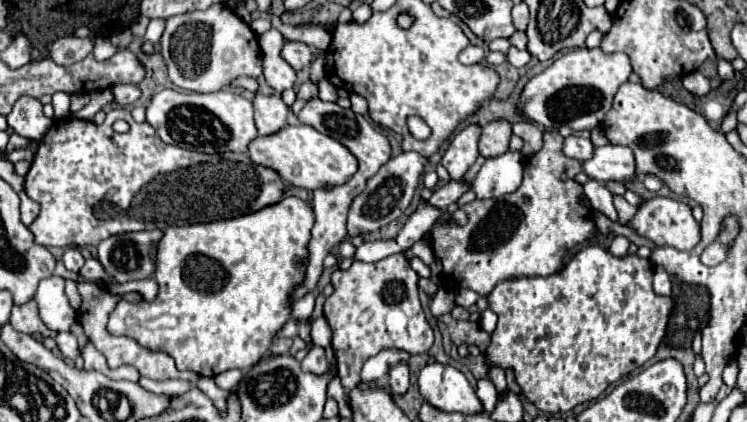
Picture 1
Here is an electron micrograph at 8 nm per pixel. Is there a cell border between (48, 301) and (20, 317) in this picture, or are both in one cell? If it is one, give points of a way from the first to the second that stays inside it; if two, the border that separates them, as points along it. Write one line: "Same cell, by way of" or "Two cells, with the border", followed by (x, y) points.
Two cells, with the border (34, 299), (39, 307), (39, 314), (44, 325), (58, 333)

